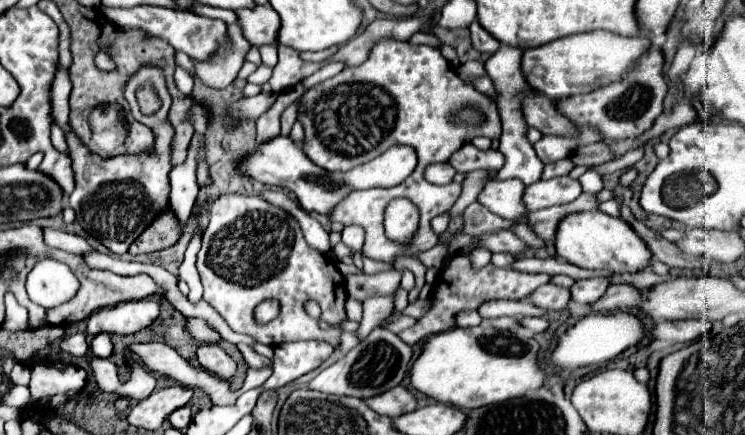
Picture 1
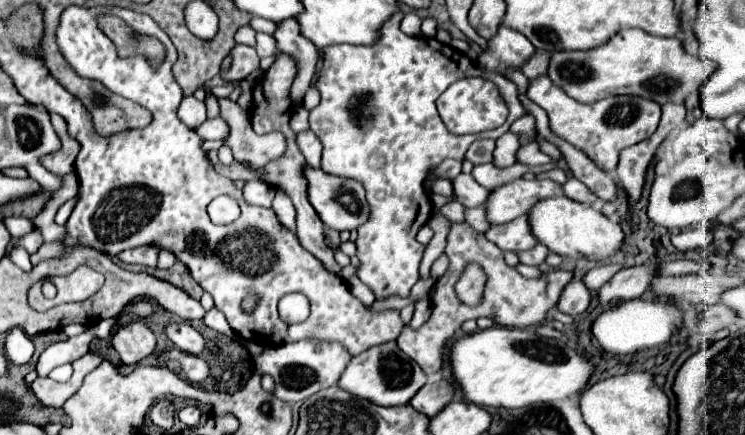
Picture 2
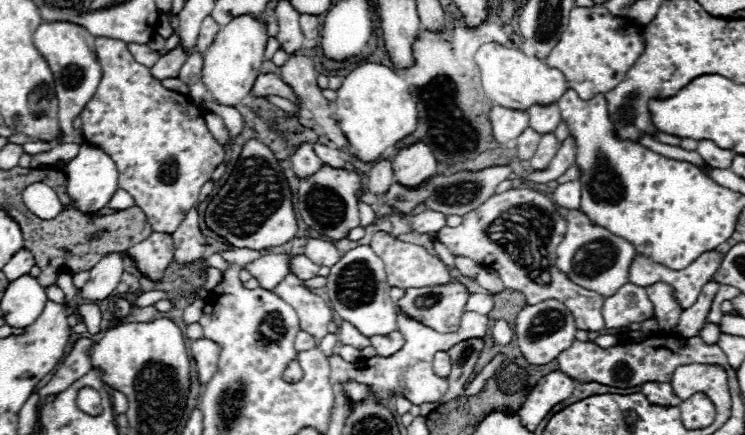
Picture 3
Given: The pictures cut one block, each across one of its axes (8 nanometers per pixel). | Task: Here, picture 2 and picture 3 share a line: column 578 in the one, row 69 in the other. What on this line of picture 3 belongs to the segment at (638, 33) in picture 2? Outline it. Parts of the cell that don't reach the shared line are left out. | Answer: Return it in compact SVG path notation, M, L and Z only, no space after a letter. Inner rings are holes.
M48 22L48 24L40 24L38 30L34 32L34 46L44 56L44 60L48 62L54 74L56 96L60 102L58 122L62 126L64 136L70 136L74 132L72 120L80 116L84 106L92 100L102 78L102 68L94 52L94 36L90 36L86 28L72 22Z

